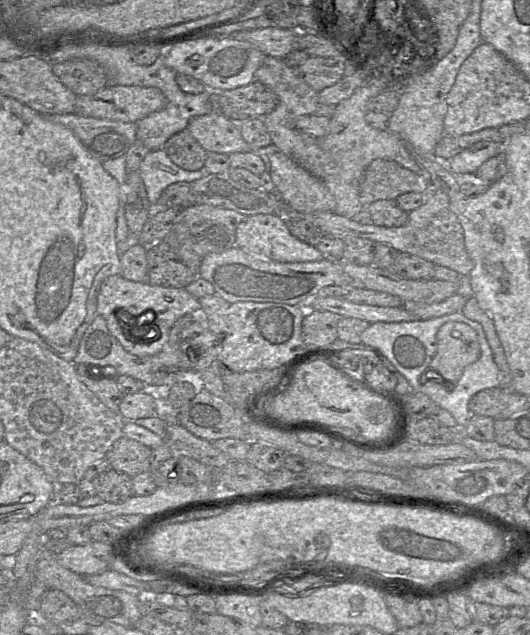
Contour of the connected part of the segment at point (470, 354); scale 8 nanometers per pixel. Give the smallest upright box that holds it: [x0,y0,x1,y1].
[427,322,480,386]

